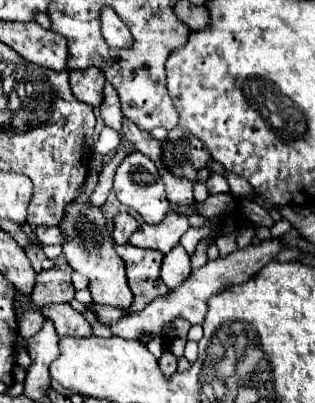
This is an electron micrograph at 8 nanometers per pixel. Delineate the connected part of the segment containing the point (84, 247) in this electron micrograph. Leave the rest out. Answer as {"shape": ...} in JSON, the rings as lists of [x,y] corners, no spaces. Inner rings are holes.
{"shape":[[[89,170],[75,200],[65,206],[65,216],[57,224],[57,228],[61,230],[61,234],[65,238],[61,248],[63,248],[63,256],[65,256],[67,264],[71,266],[71,270],[83,274],[89,280],[89,292],[93,296],[95,304],[129,308],[133,302],[133,294],[127,286],[123,260],[115,254],[115,242],[111,238],[111,232],[107,230],[107,218],[105,218],[101,206],[91,204],[91,194],[99,182],[99,174],[101,172],[97,172],[97,170]]]}

